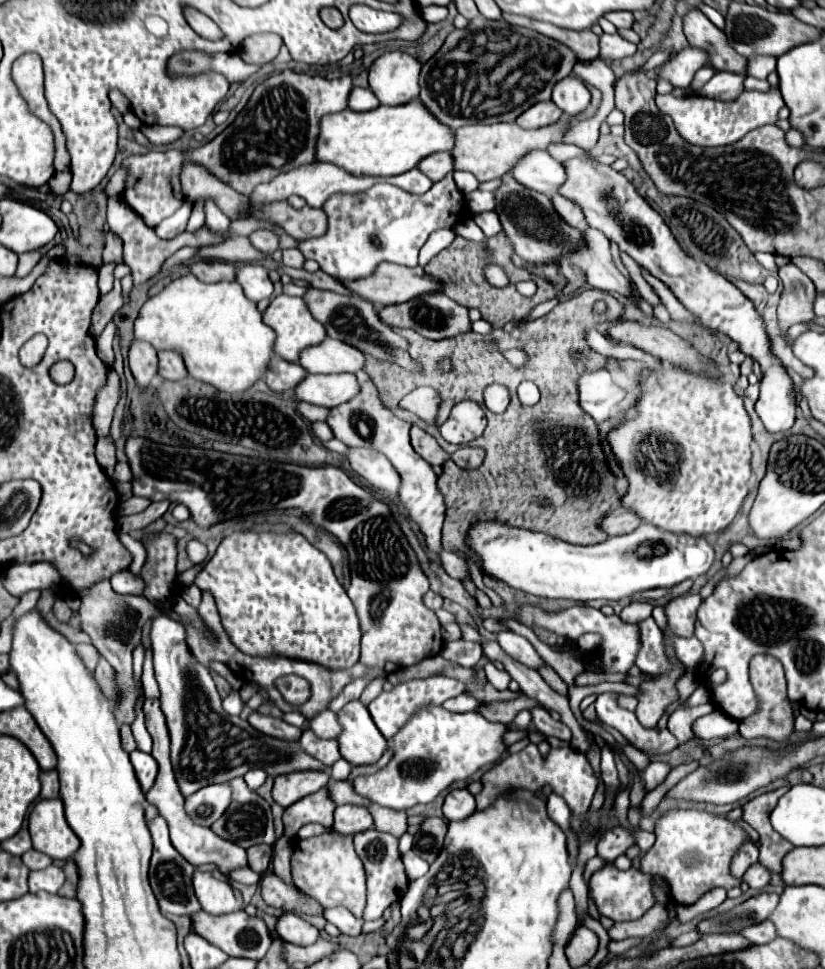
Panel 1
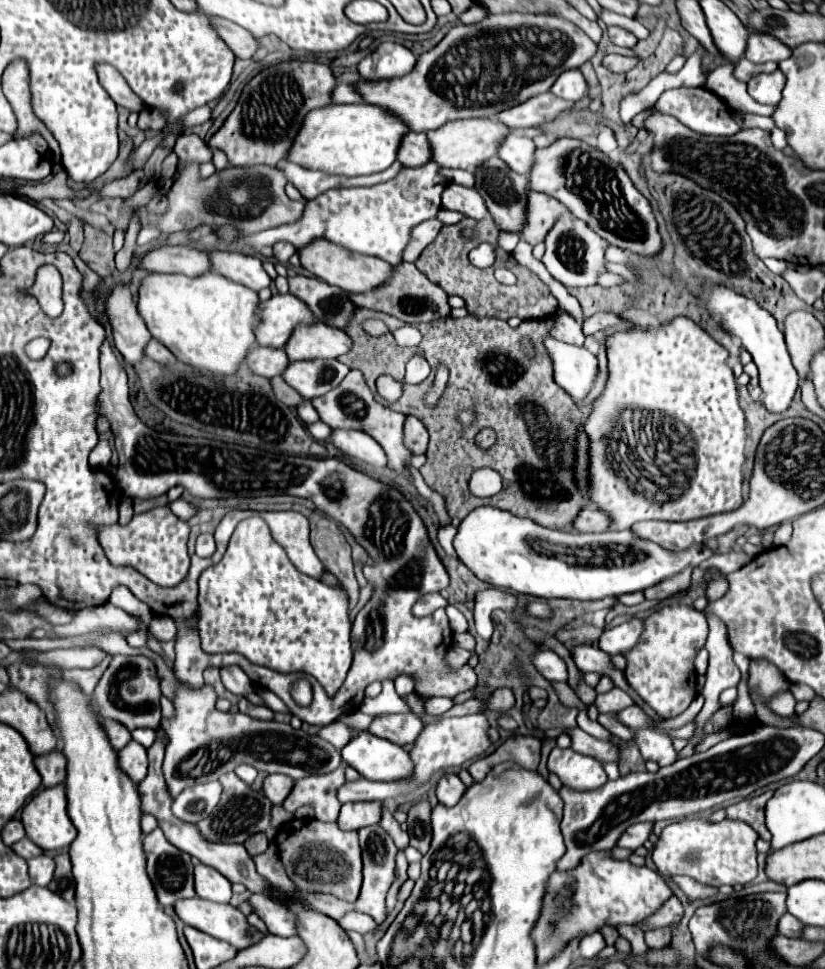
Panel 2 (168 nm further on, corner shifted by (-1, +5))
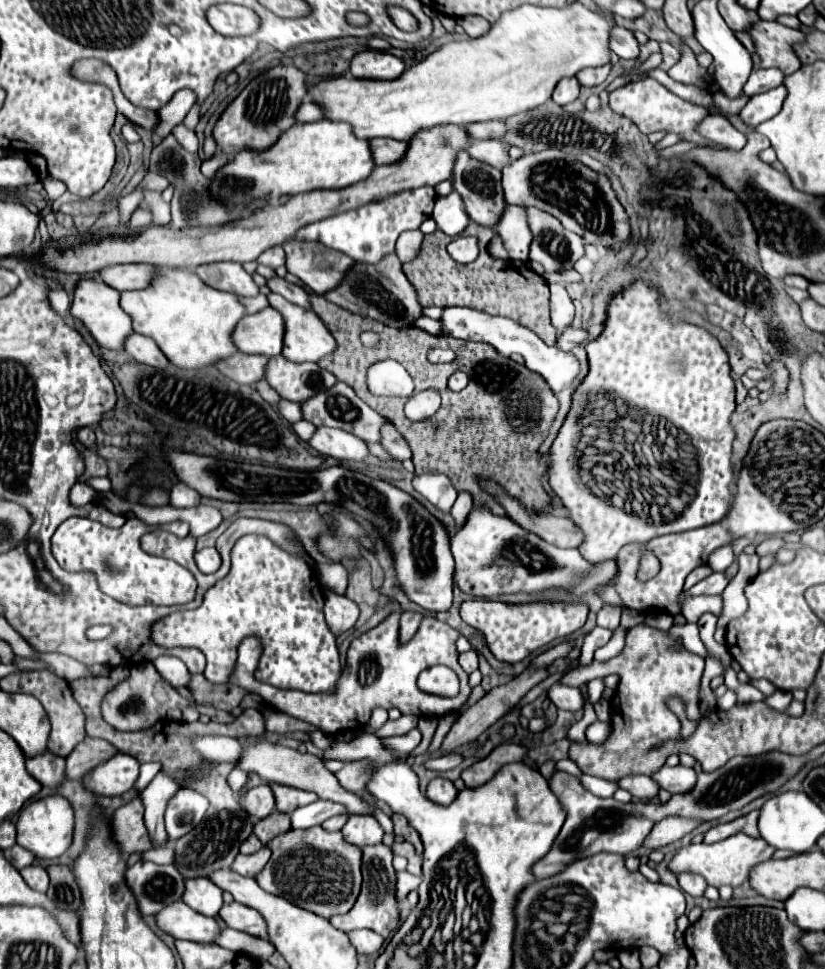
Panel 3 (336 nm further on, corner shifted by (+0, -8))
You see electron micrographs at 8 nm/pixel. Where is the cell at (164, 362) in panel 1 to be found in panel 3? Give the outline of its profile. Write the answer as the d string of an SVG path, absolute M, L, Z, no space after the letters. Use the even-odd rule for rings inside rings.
M136 333L130 335L130 339L126 339L126 353L132 355L138 363L152 365L152 367L168 367L170 363L150 337L136 335Z

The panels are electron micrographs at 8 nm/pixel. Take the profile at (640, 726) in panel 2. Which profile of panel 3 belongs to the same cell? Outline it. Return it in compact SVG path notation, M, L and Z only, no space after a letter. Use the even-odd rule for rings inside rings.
M664 765L662 769L654 773L654 781L658 781L662 789L666 789L668 793L678 793L678 795L682 795L682 791L688 791L694 785L694 779L696 779L696 771L688 767Z

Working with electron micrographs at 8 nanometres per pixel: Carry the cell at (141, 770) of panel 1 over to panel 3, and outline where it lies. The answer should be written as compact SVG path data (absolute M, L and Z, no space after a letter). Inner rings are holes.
M118 753L114 759L108 759L102 767L94 767L84 779L82 785L86 791L92 791L94 795L122 795L134 787L134 781L138 777L140 763L132 759L130 755Z

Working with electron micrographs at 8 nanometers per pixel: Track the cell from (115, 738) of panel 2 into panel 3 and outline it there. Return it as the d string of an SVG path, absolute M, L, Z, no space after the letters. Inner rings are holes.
M86 737L66 757L66 779L82 779L90 769L104 763L116 753L118 751L108 741Z

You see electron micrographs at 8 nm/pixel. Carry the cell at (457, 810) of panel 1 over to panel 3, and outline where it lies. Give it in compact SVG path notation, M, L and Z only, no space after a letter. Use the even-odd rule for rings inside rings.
M436 777L428 783L428 789L426 789L426 797L438 805L450 805L454 799L456 799L458 791L456 787L452 785L450 779L442 779L442 777Z

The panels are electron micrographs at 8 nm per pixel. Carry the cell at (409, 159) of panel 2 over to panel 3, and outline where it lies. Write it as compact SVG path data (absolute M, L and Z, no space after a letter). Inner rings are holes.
M384 137L384 139L370 139L370 147L372 147L372 155L374 155L376 165L390 165L390 163L396 163L398 159L404 157L408 143Z

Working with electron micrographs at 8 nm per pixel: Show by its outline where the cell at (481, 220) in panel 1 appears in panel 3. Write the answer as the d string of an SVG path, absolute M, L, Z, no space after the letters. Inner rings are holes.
M450 193L446 197L436 197L432 219L434 219L436 227L450 237L460 235L466 229L466 225L470 223L470 219L464 211L462 197L456 193Z

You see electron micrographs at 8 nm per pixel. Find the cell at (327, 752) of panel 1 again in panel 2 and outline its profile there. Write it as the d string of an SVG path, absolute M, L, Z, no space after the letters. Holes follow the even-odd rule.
M333 722L331 726L323 726L323 728L319 728L317 736L323 738L323 740L327 740L327 742L331 742L337 750L341 750L341 748L351 740L353 730L349 730L343 722Z

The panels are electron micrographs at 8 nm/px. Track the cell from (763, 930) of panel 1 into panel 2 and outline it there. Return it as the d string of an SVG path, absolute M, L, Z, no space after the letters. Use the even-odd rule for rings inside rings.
M783 914L777 922L777 934L787 936L787 938L797 938L801 928L803 928L803 924L797 922L797 918L791 916L791 914Z

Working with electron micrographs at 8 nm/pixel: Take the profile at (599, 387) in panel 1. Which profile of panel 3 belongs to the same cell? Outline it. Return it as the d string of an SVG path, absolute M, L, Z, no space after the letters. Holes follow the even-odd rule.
M446 307L442 311L440 323L442 323L440 335L452 335L456 339L466 339L466 341L486 341L504 357L508 357L512 353L522 355L526 361L526 367L530 371L542 375L554 393L562 391L578 375L578 361L572 353L564 353L558 347L548 347L546 343L542 343L542 339L536 333L532 333L530 329L522 327L520 323L516 323L512 319L488 315L484 311L470 309L470 307Z

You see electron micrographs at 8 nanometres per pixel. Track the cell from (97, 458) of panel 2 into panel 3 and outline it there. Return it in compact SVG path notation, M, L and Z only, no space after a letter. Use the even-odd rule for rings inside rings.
M76 483L76 485L70 489L70 501L72 501L76 507L82 507L82 505L90 503L94 497L96 497L96 491L94 491L92 487L88 487L86 483Z

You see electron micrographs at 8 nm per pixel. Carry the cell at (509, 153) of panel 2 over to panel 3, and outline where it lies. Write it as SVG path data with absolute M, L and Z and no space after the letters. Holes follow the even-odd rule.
M498 139L474 141L468 147L468 155L474 157L474 159L478 159L478 161L482 161L482 163L488 163L488 165L492 165L496 169L504 169L510 163L508 149Z

